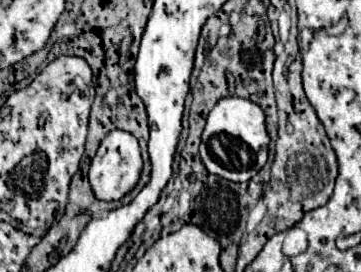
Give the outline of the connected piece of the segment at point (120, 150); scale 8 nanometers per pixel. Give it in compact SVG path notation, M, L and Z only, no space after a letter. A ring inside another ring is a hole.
M113 129L111 133L105 135L105 139L99 145L97 155L91 161L91 167L89 167L91 189L95 191L95 195L99 199L105 199L105 201L121 199L125 193L129 193L137 185L141 167L143 167L143 161L141 161L141 151L139 151L137 139L127 131Z

